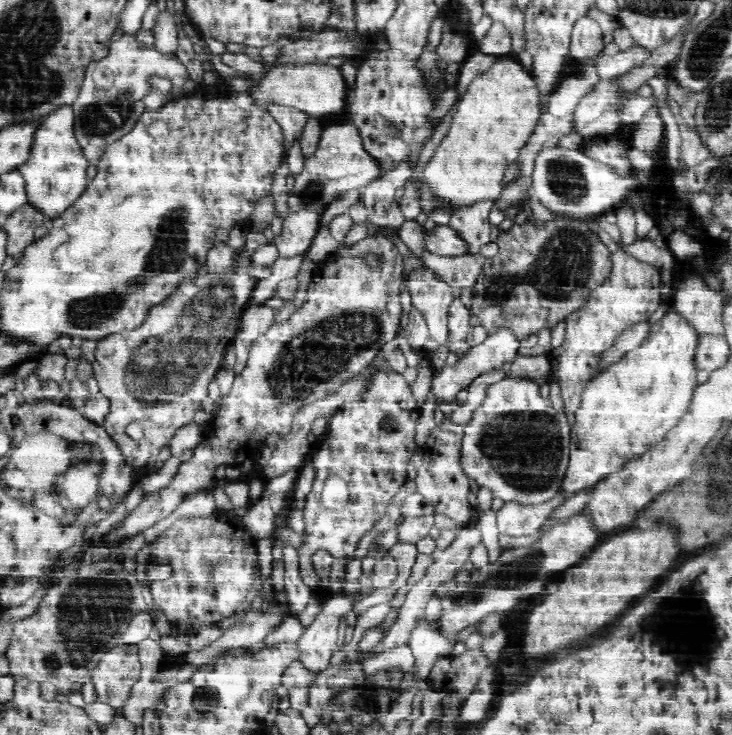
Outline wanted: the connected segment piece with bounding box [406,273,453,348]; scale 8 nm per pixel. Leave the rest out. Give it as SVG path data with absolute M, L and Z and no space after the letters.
M414 274L407 281L412 303L424 310L431 338L440 346L451 344L449 306L452 302L451 287L433 277L433 274Z

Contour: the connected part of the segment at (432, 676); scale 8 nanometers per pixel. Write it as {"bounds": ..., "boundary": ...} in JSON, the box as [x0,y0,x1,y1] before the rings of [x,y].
{"bounds":[428,648,488,697],"boundary":[[[478,648],[467,649],[459,657],[436,662],[428,676],[429,681],[436,690],[457,692],[457,696],[463,697],[477,689],[478,679],[488,669],[485,660]]]}

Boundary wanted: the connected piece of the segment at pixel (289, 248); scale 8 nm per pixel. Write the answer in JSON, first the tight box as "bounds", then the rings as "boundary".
{"bounds":[271,206,326,257],"boundary":[[[326,206],[304,207],[289,213],[283,222],[282,234],[274,235],[271,241],[276,244],[279,256],[291,257],[308,250],[320,230],[324,212]]]}

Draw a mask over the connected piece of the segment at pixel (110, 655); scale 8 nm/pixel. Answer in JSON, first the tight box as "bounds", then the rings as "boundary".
{"bounds":[91,642,140,708],"boundary":[[[122,642],[111,648],[93,670],[91,682],[96,688],[98,700],[119,708],[140,668],[137,646]]]}

